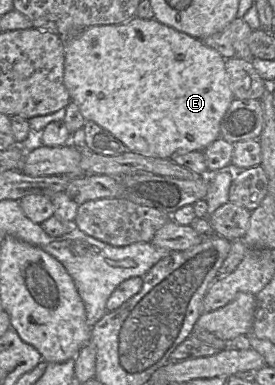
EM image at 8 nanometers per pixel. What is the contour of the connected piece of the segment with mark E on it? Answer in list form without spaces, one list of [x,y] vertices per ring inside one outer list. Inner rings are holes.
[[[135,16],[123,24],[89,26],[73,38],[64,41],[64,85],[69,92],[71,101],[77,104],[85,121],[95,122],[109,131],[129,151],[147,157],[170,159],[175,154],[203,151],[220,138],[220,124],[234,96],[226,73],[226,59],[215,49],[206,46],[201,40],[164,25],[155,18],[141,19]]]

